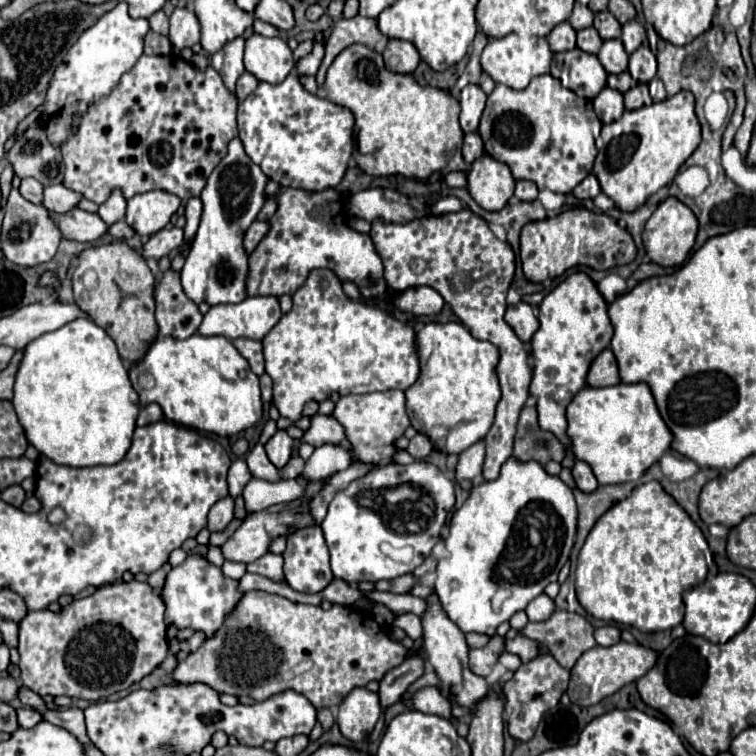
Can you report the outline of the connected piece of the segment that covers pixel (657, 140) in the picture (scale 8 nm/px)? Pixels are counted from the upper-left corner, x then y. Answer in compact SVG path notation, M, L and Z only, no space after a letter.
M682 90L662 102L640 110L626 110L620 120L602 126L602 154L594 166L594 174L602 192L614 200L624 212L634 212L648 196L670 184L678 168L700 146L702 130L694 112L694 94Z

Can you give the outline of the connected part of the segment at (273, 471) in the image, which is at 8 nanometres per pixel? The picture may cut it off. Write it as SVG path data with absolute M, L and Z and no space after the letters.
M256 444L248 454L246 454L246 464L248 470L254 478L268 480L268 482L278 482L280 480L280 468L276 468L270 458L266 456L266 450L262 444Z

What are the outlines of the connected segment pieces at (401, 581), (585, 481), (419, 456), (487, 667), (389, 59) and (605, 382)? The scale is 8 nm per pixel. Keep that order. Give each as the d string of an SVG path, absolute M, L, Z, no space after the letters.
M404 574L404 576L398 576L398 578L392 578L392 580L382 580L382 582L376 582L374 586L378 590L390 590L390 592L396 592L396 594L406 594L414 584L414 578L412 574Z
M576 460L576 462L574 462L574 466L572 466L572 476L574 476L576 486L578 486L582 492L592 492L592 490L598 488L598 480L596 480L592 468L590 468L586 462L582 462L582 460Z
M416 434L412 440L410 440L410 444L408 444L408 448L406 448L416 460L424 460L430 452L432 452L432 444L430 444L430 440L424 436L424 434Z
M494 636L484 648L470 648L470 668L480 676L488 676L502 652L504 652L504 638Z
M398 38L388 40L388 46L384 48L382 56L384 56L386 68L400 74L410 74L420 62L420 54L414 48L414 44Z
M610 348L602 350L594 358L594 362L592 362L590 370L588 370L586 382L588 382L588 386L612 386L612 384L620 382L616 358L614 358L614 354L612 354Z

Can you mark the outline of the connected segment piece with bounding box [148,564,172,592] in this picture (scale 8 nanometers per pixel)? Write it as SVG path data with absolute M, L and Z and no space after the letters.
M164 564L160 570L156 570L156 572L152 572L150 576L148 576L148 584L150 586L154 586L154 590L162 590L164 588L164 582L166 582L166 576L168 576L168 572L172 570L172 566L170 564Z

